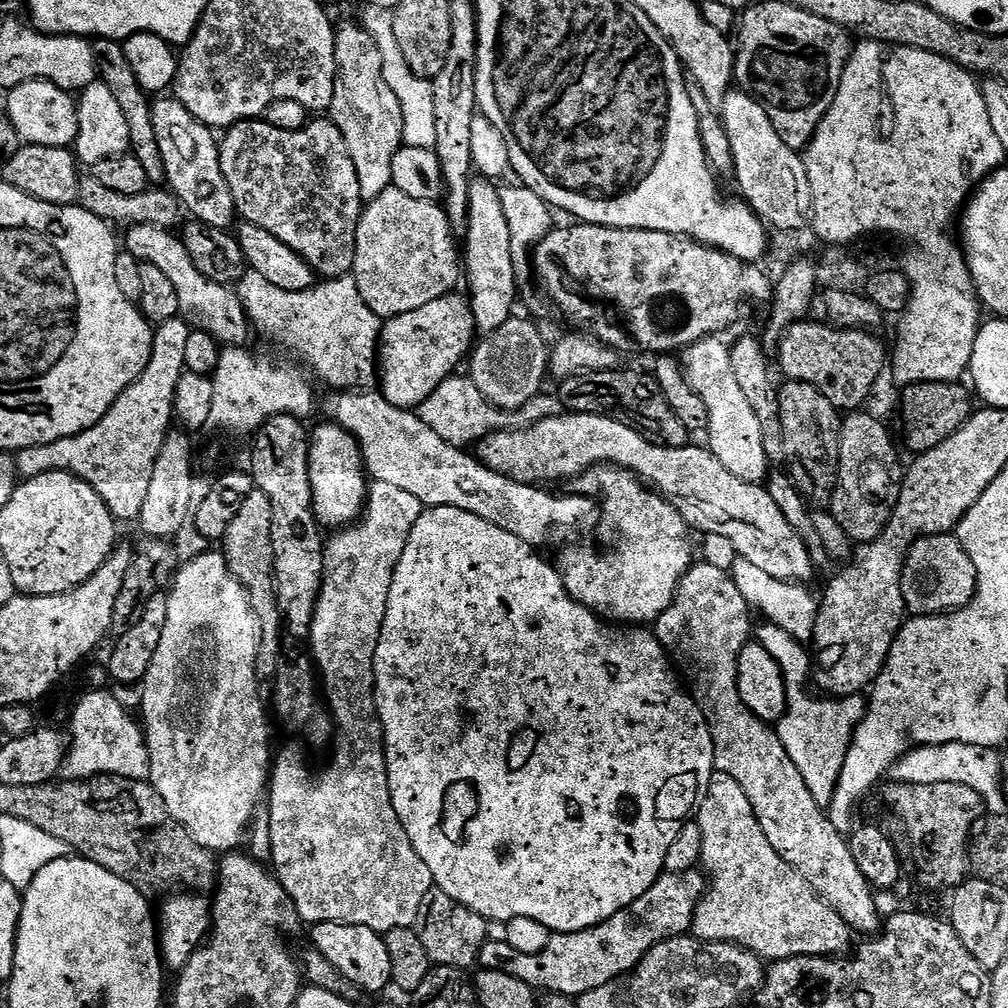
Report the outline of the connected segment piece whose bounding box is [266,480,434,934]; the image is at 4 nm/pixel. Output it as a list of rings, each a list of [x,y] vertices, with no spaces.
[[[372,480],[360,519],[326,540],[324,581],[310,629],[310,656],[318,669],[322,692],[332,713],[336,753],[317,776],[312,776],[298,749],[284,748],[281,752],[279,749],[270,768],[270,791],[266,796],[272,842],[270,864],[276,879],[294,902],[301,921],[308,926],[338,922],[366,926],[381,934],[395,928],[411,928],[418,918],[422,898],[434,887],[430,866],[418,858],[418,850],[414,850],[414,842],[410,842],[392,805],[384,757],[384,727],[376,715],[374,682],[374,654],[386,618],[390,582],[402,558],[402,550],[406,550],[410,530],[414,530],[414,522],[418,522],[424,509],[425,505],[420,504],[414,494],[387,482]]]

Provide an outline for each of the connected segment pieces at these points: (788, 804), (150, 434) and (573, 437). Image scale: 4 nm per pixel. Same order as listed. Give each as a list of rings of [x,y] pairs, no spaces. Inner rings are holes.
[[[696,562],[680,579],[670,606],[654,621],[654,635],[668,653],[679,675],[686,681],[692,699],[699,704],[701,712],[708,719],[708,729],[714,742],[715,771],[730,774],[730,778],[734,778],[734,782],[746,790],[746,798],[750,798],[750,806],[754,806],[754,814],[762,826],[762,834],[766,834],[766,842],[770,842],[780,857],[794,866],[794,870],[798,870],[806,882],[810,882],[812,889],[848,923],[853,933],[879,933],[882,917],[876,908],[874,890],[866,878],[862,878],[862,870],[858,870],[858,865],[854,863],[854,854],[850,854],[845,833],[834,830],[827,811],[820,808],[818,802],[814,802],[810,790],[806,790],[806,782],[802,782],[798,766],[779,740],[777,729],[758,719],[738,694],[738,658],[750,640],[748,612],[750,613],[750,605],[744,599],[742,590],[738,590],[732,572],[723,572],[718,570],[718,566]]]
[[[182,318],[162,322],[155,325],[152,334],[152,353],[146,370],[131,384],[125,392],[110,406],[108,413],[103,416],[93,428],[79,432],[77,436],[62,438],[58,442],[39,444],[33,448],[22,448],[15,457],[16,471],[21,477],[41,476],[47,472],[69,472],[86,482],[106,502],[117,521],[139,521],[142,506],[146,503],[146,494],[150,491],[150,478],[154,475],[154,464],[158,462],[158,454],[162,450],[162,442],[174,424],[174,401],[178,382],[186,371],[186,342],[190,339],[193,329]]]
[[[568,412],[522,428],[492,432],[475,445],[474,455],[490,470],[509,476],[511,480],[534,485],[548,482],[544,480],[567,481],[569,478],[581,476],[587,468],[595,468],[598,464],[624,468],[627,472],[633,472],[649,488],[659,492],[668,503],[674,505],[686,523],[695,531],[697,528],[697,533],[722,534],[722,538],[727,538],[732,543],[739,559],[758,566],[758,570],[766,570],[770,578],[805,582],[804,580],[812,576],[812,558],[804,545],[805,539],[790,526],[790,522],[786,522],[786,516],[782,514],[782,510],[778,510],[774,498],[770,498],[767,487],[742,482],[742,478],[730,474],[730,470],[726,470],[726,466],[722,466],[722,462],[718,462],[718,458],[714,458],[714,454],[709,452],[707,447],[670,448],[666,444],[650,442],[630,426],[609,416]]]

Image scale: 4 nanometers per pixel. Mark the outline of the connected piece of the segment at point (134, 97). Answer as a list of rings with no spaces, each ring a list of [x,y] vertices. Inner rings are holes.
[[[96,38],[91,41],[91,45],[96,59],[96,74],[99,83],[110,86],[110,94],[114,94],[114,99],[118,101],[122,114],[126,114],[126,126],[130,126],[131,155],[136,156],[138,162],[142,162],[149,185],[163,185],[165,183],[164,163],[162,162],[162,150],[158,150],[158,138],[154,135],[153,101],[149,93],[145,92],[138,78],[134,78],[134,69],[126,59],[124,45],[121,41]]]

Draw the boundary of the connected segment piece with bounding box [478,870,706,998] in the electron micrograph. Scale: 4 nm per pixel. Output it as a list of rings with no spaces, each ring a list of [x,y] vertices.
[[[699,871],[664,872],[656,879],[654,886],[650,886],[650,890],[642,894],[642,898],[630,902],[630,906],[618,910],[618,914],[606,918],[606,922],[598,926],[577,932],[555,933],[550,942],[546,942],[546,950],[538,950],[538,954],[522,954],[522,950],[514,950],[514,946],[510,946],[503,938],[497,940],[489,938],[482,946],[478,964],[480,968],[486,970],[498,970],[502,974],[510,974],[541,993],[579,998],[590,990],[598,990],[607,984],[616,984],[619,976],[627,977],[637,962],[654,946],[675,936],[685,935],[691,929],[696,903],[700,901],[705,891],[706,880]]]

